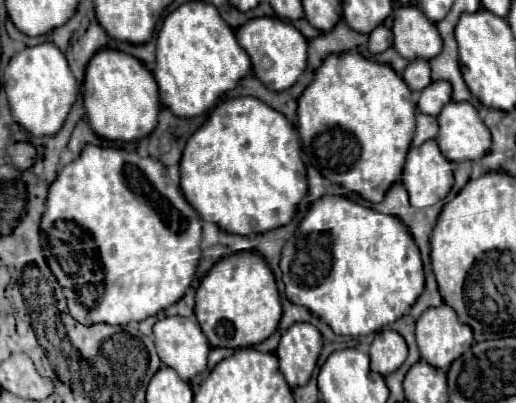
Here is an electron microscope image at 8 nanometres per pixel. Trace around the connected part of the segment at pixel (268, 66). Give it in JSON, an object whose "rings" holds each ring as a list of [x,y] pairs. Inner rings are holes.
{"rings":[[[253,18],[235,30],[239,44],[251,58],[253,74],[273,92],[289,90],[307,68],[307,38],[281,18]]]}

